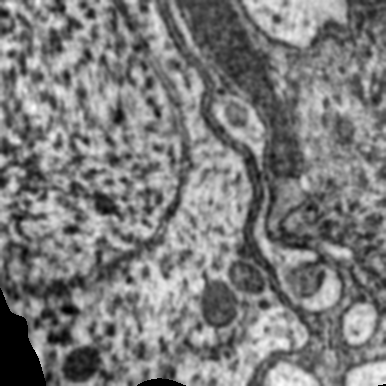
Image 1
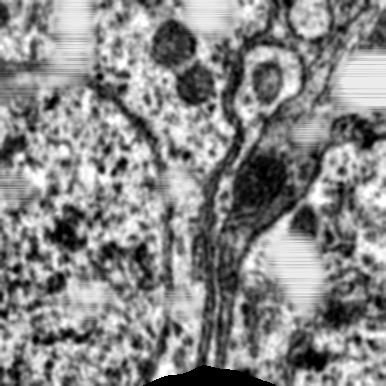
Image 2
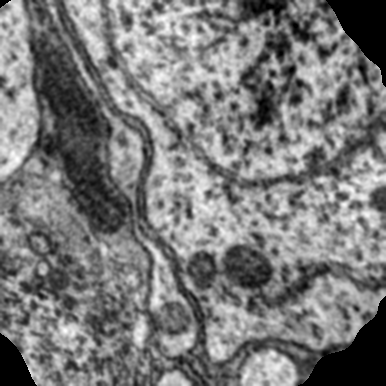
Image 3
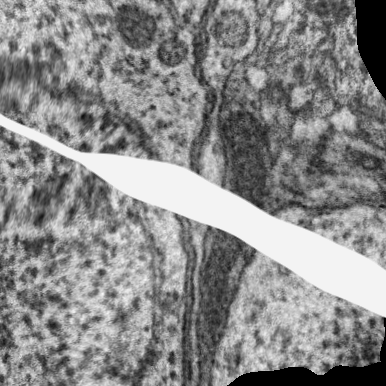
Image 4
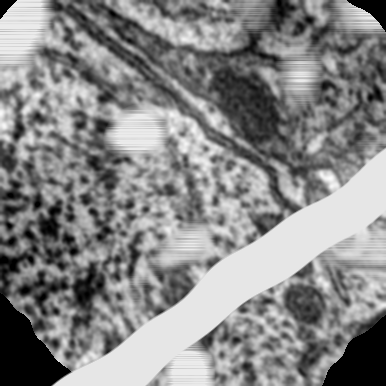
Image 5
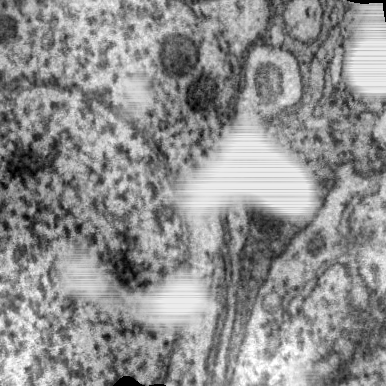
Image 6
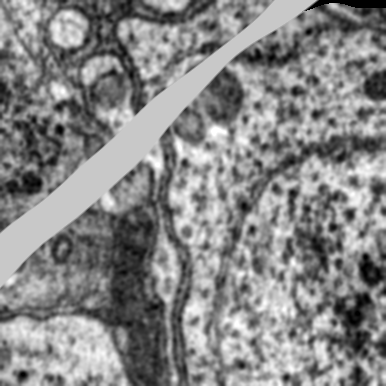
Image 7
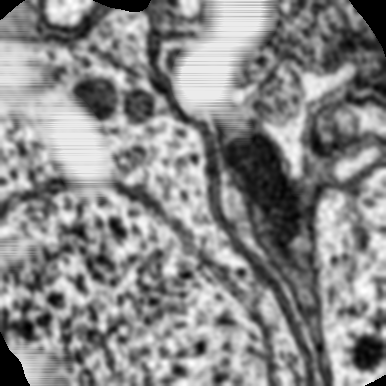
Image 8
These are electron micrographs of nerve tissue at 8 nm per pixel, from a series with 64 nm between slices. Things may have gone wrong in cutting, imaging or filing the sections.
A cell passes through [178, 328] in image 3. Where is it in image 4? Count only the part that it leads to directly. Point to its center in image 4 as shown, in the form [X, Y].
[232, 27]

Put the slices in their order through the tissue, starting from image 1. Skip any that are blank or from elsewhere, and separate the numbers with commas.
1, 3, 7, 4, 8, 5, 6, 2

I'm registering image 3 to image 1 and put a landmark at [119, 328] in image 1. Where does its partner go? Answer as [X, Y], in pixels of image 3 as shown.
[338, 202]

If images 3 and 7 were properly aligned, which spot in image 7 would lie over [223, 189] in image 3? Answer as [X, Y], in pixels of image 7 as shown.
[246, 187]

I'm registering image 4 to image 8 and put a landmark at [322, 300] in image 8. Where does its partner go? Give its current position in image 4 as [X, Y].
[222, 333]

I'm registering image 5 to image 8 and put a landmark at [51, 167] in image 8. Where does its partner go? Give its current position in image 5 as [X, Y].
[224, 337]

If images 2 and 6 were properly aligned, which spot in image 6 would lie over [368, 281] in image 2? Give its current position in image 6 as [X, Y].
[379, 288]

